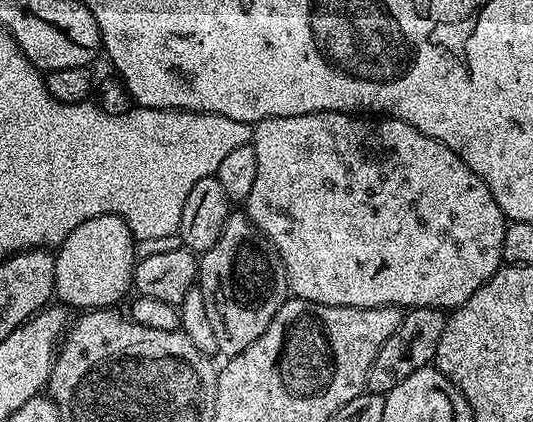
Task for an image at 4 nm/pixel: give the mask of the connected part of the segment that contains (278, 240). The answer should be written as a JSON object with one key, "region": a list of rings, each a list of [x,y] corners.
{"region":[[[350,113],[268,117],[265,121],[255,122],[250,144],[254,147],[254,155],[258,155],[258,175],[246,202],[248,218],[278,251],[288,273],[288,288],[303,301],[359,309],[399,305],[405,310],[430,307],[451,311],[466,303],[478,287],[485,285],[502,268],[506,218],[498,203],[494,203],[490,187],[454,150],[438,139],[430,139],[430,135],[422,135],[422,131],[415,129],[409,121],[399,121],[397,117],[387,115],[373,119],[368,115]]]}

